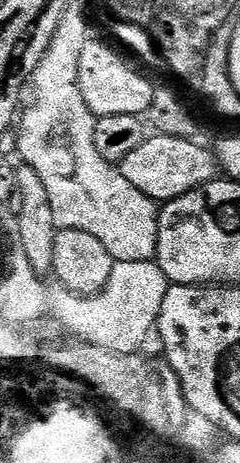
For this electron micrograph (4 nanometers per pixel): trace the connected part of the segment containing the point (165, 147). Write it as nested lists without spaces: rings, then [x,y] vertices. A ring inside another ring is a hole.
[[[150,135],[128,159],[120,163],[120,171],[136,191],[150,197],[156,203],[165,203],[193,189],[200,189],[219,176],[220,170],[213,152],[198,145],[197,140]]]

